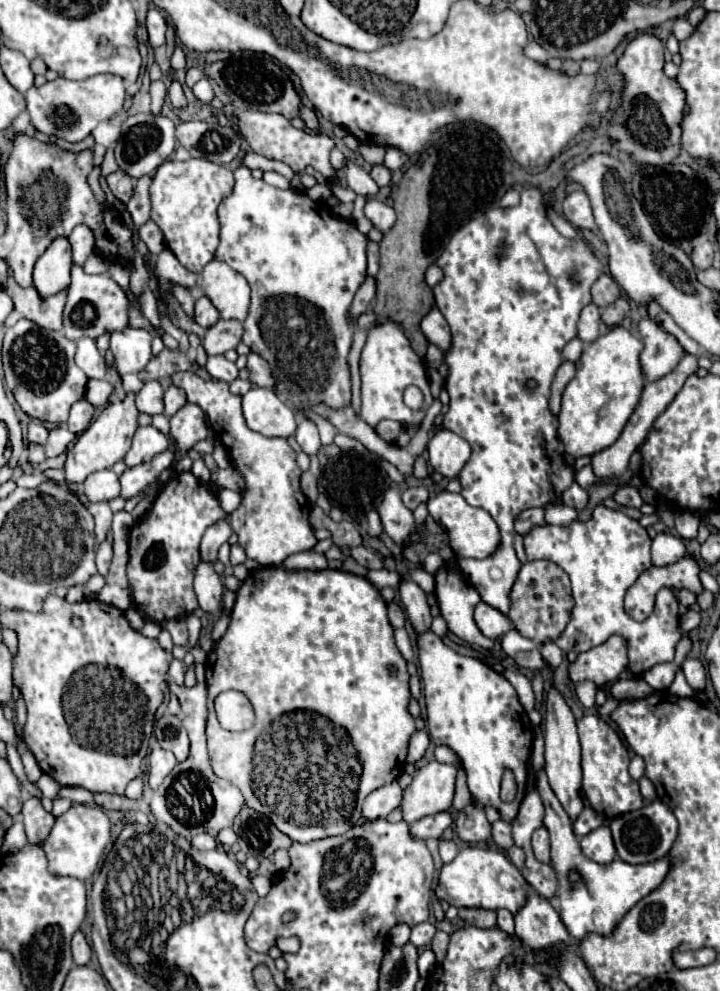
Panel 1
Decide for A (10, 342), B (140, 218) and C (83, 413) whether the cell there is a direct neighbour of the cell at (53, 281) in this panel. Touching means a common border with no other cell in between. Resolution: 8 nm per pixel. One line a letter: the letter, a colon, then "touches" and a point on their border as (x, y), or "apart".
A: apart
B: apart
C: apart

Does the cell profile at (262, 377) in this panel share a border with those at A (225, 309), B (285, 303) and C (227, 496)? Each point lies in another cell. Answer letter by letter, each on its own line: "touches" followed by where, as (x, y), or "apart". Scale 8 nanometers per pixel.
A: apart
B: touches (268, 365)
C: apart

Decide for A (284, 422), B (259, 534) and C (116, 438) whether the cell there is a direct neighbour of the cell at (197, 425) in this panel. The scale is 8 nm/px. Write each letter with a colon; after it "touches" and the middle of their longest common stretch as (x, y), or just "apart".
A: apart
B: touches (207, 419)
C: apart

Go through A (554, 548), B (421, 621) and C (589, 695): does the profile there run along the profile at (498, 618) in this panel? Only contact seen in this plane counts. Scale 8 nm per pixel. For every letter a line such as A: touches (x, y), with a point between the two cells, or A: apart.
A: apart
B: apart
C: apart

